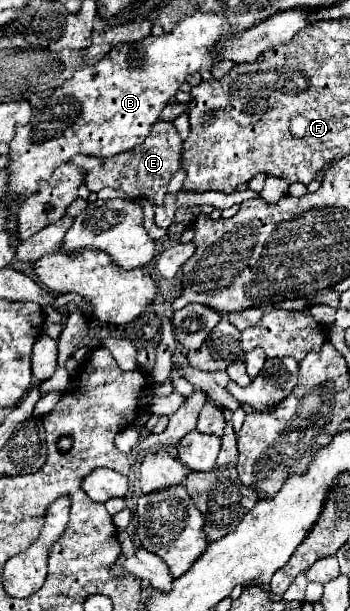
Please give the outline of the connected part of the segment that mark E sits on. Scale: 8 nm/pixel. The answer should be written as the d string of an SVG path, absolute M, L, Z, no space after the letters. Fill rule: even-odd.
M158 119L148 133L148 139L140 147L114 155L112 159L78 155L76 159L72 159L72 163L86 173L86 187L90 191L100 191L108 185L130 197L140 197L154 201L154 205L162 205L164 195L168 193L168 181L180 169L182 163L182 139L172 121Z

